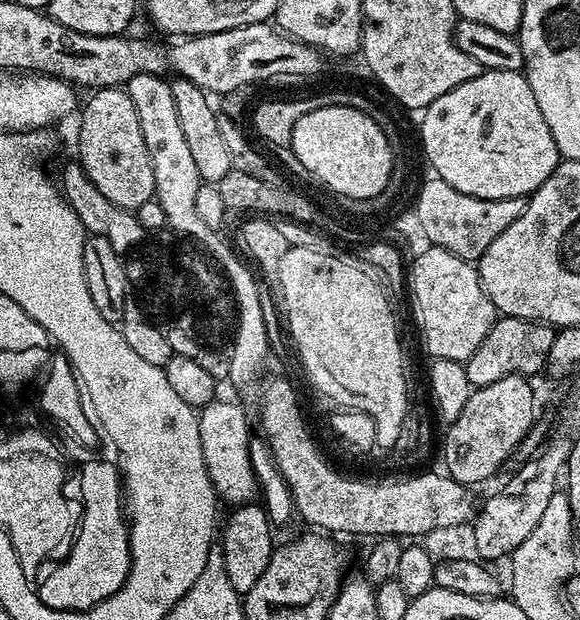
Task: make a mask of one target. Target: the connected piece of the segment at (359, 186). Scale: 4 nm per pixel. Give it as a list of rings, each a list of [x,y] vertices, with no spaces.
[[[329,106],[316,108],[292,128],[289,147],[311,179],[319,178],[330,194],[368,199],[382,193],[393,170],[396,151],[389,146],[379,125],[356,108]]]

